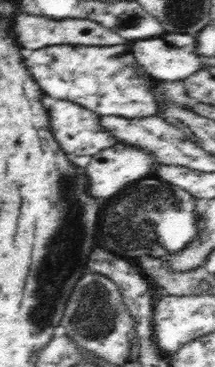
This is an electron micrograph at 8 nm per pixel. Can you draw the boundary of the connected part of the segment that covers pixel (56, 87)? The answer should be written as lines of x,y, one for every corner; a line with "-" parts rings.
46,46
26,52
25,66
50,100
60,99
82,105
97,115
128,118
157,114
155,96
150,82
152,76
142,76
136,58
126,46

